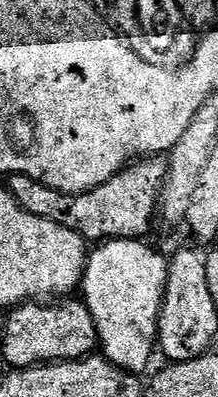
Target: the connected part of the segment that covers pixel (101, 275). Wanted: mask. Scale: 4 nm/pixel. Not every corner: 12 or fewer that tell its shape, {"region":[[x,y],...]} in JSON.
{"region":[[89,256],[82,300],[104,360],[151,363],[169,258]]}

